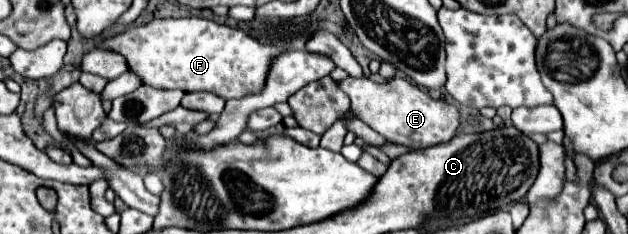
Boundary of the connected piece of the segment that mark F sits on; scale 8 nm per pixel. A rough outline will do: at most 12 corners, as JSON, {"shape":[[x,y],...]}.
{"shape":[[198,17],[106,39],[144,85],[240,99],[278,47]]}

